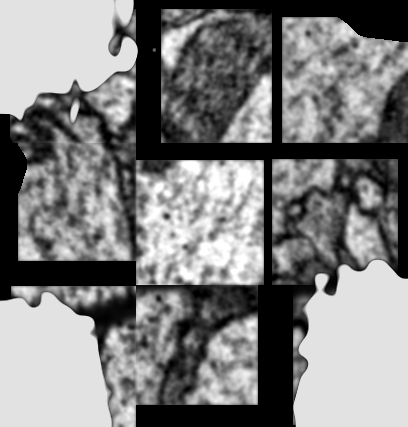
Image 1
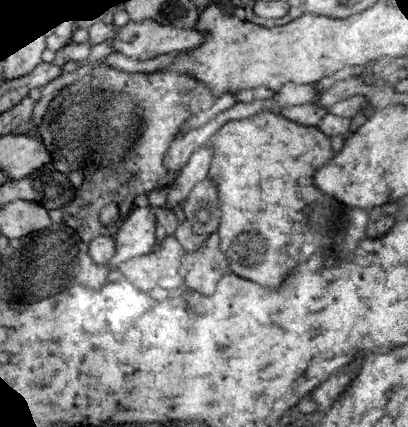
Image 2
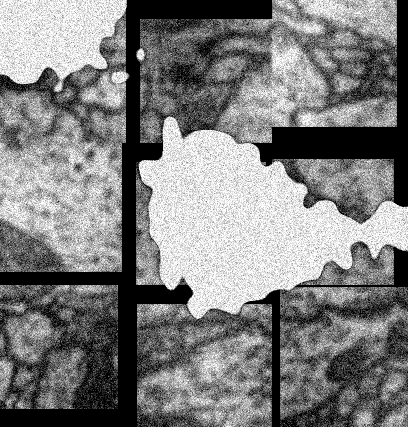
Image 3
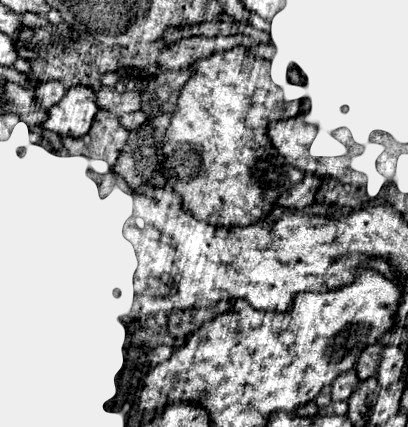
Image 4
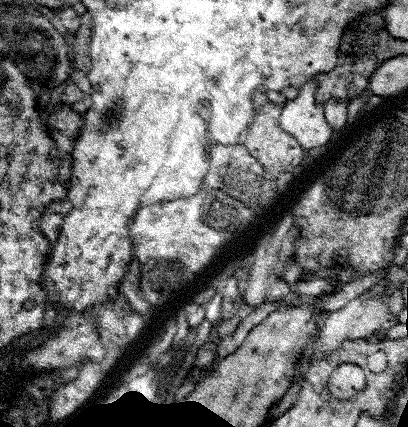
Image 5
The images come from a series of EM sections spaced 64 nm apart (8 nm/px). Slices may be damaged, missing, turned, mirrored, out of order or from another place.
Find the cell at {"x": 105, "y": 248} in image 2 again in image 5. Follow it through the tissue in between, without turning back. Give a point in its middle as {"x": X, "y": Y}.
{"x": 336, "y": 113}

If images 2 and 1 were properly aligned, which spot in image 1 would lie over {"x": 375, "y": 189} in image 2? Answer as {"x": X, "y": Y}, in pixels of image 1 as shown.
{"x": 221, "y": 359}

